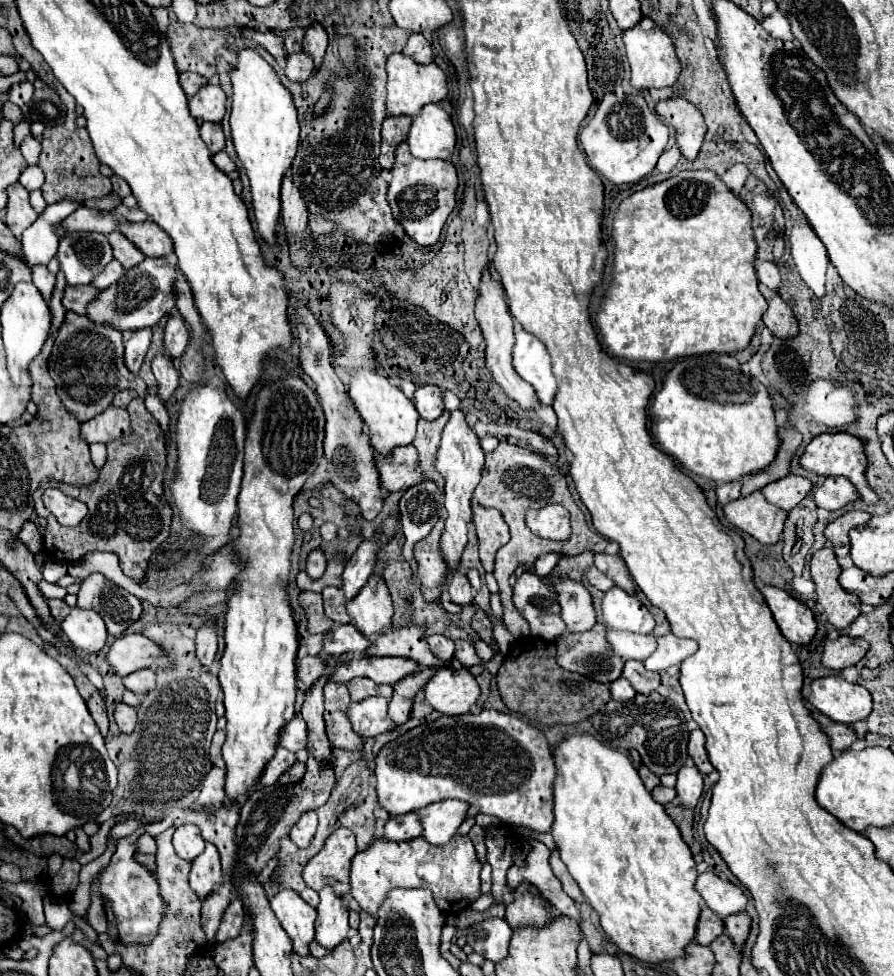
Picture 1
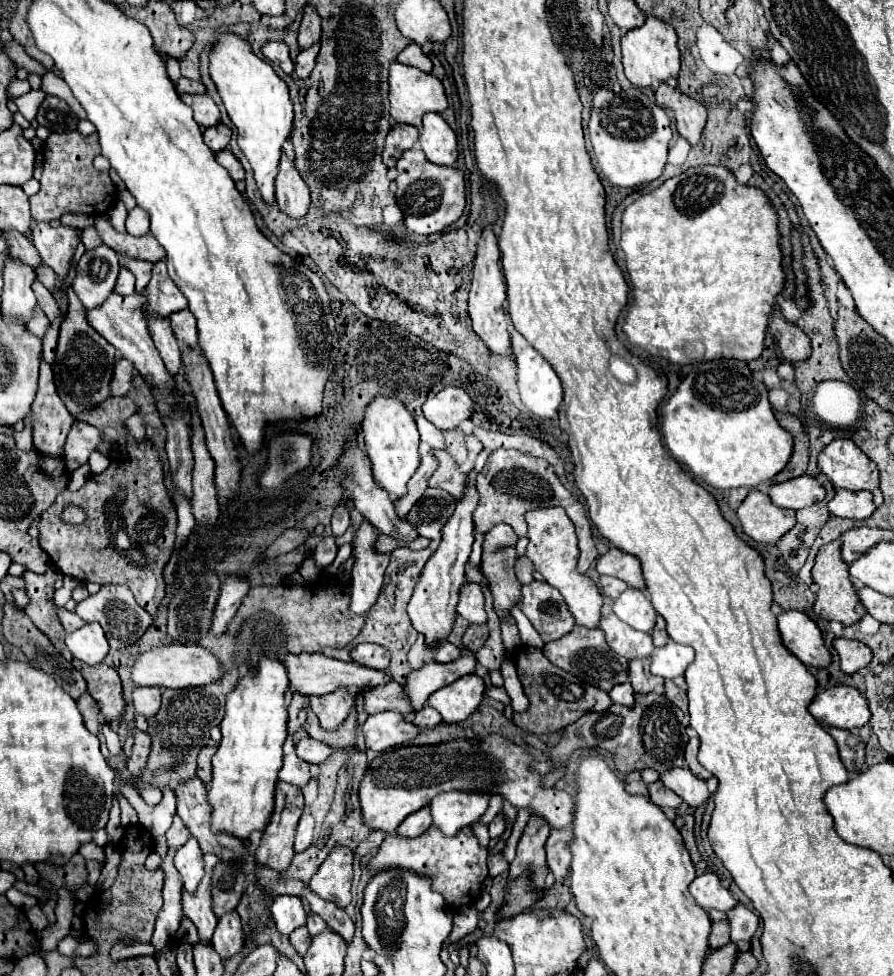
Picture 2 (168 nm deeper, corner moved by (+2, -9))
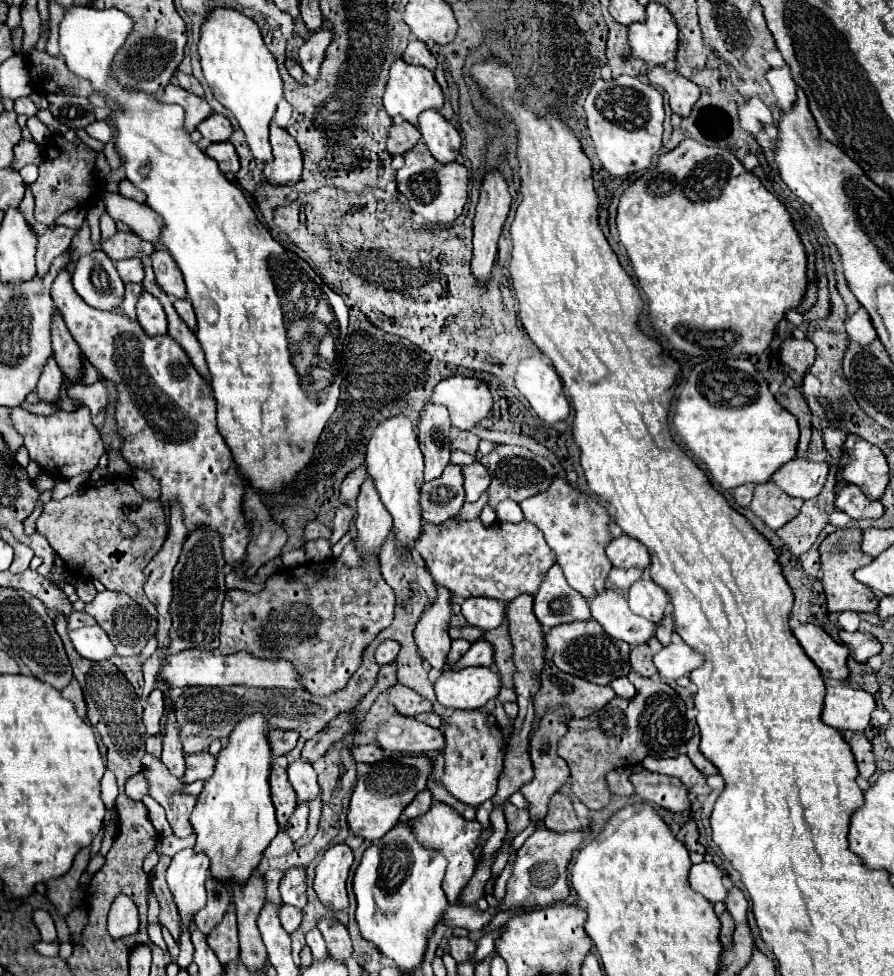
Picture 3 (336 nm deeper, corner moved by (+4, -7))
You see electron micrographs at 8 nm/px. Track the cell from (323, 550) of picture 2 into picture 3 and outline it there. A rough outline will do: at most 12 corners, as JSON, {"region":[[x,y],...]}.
{"region":[[345,504],[337,508],[329,544],[335,546],[349,528],[353,510]]}

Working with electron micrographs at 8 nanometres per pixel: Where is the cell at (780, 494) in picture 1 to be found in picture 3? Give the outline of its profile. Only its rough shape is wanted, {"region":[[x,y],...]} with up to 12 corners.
{"region":[[795,458],[773,474],[791,498],[819,496],[827,462]]}

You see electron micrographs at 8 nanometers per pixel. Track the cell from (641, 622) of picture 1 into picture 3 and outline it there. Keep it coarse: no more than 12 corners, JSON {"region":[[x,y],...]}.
{"region":[[649,578],[627,594],[631,612],[659,624],[669,596]]}

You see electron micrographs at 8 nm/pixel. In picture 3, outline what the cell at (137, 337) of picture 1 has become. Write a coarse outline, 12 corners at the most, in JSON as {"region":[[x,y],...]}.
{"region":[[103,380],[91,386],[71,384],[67,396],[91,410],[95,426],[103,426],[109,392]]}

